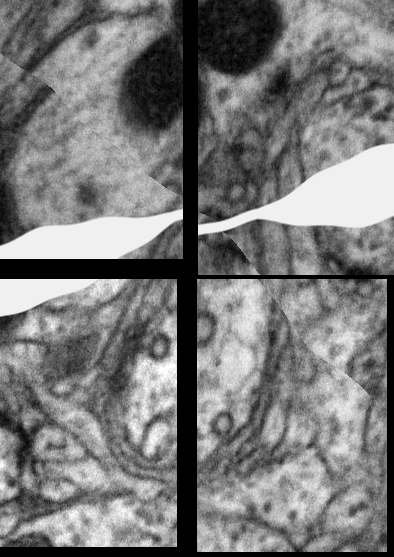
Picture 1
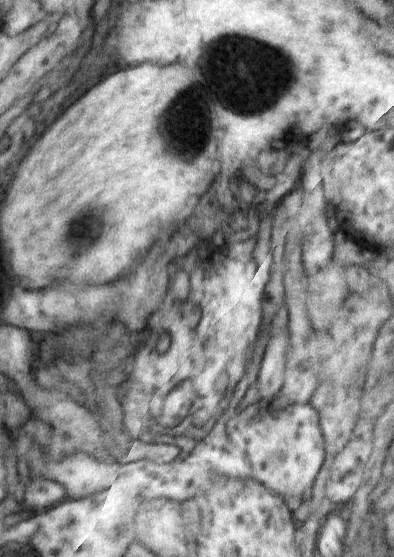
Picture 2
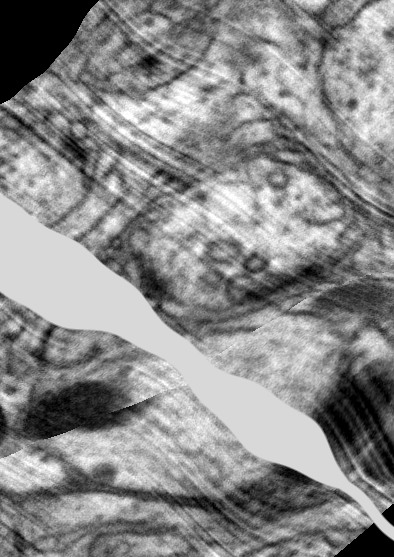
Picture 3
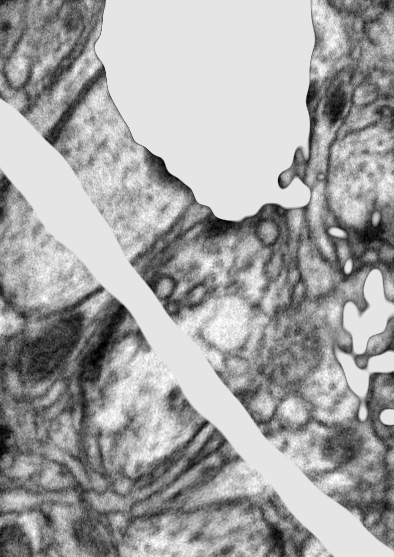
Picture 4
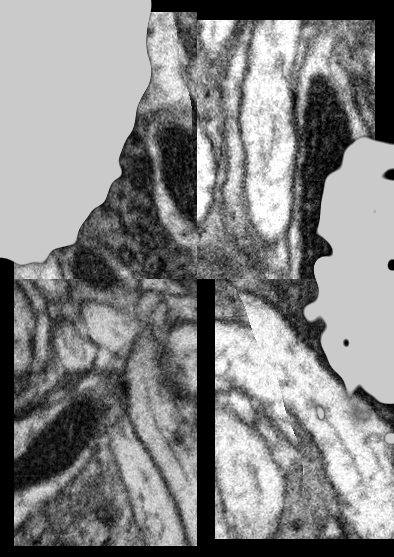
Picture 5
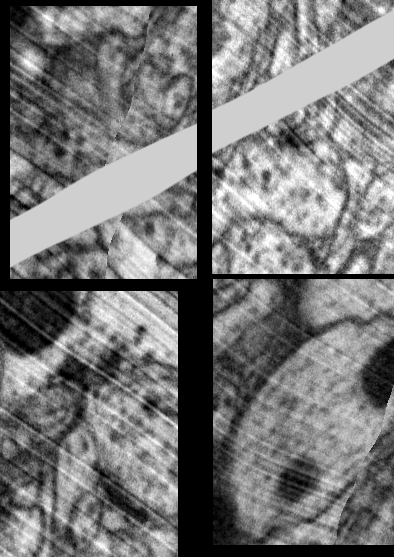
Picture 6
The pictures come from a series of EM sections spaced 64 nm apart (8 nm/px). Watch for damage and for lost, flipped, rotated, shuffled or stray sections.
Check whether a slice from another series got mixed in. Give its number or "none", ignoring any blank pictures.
5

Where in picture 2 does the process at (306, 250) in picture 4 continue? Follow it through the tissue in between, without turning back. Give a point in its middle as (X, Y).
(329, 290)

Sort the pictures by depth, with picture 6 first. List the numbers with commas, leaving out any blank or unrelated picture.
6, 2, 1, 3, 4

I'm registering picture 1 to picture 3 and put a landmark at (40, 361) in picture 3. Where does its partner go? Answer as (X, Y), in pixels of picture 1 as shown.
(229, 148)

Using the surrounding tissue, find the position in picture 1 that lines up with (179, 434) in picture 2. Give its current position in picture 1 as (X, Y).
(164, 468)

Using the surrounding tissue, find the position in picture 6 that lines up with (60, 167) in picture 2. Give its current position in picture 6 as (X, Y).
(271, 427)

